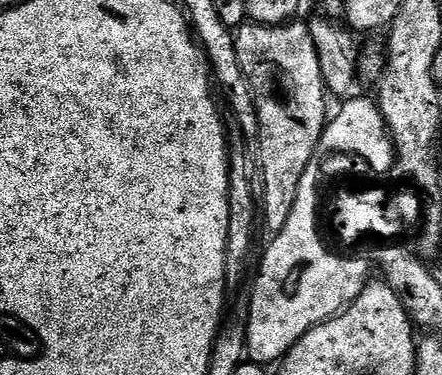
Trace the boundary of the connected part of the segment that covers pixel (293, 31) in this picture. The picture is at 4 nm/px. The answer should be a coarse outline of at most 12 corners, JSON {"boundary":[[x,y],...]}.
{"boundary":[[309,24],[241,25],[260,221],[284,231],[328,94]]}

